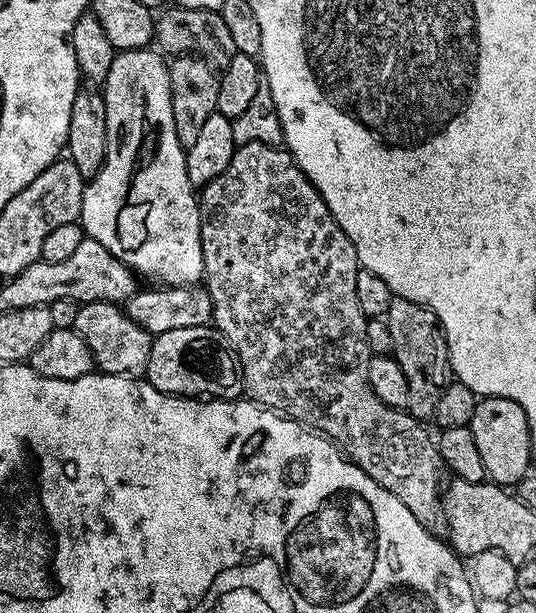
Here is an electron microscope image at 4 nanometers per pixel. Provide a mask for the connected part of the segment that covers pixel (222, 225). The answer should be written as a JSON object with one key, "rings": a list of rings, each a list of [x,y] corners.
{"rings":[[[255,140],[249,144],[241,144],[232,154],[230,166],[218,174],[211,182],[203,185],[198,192],[200,205],[200,241],[202,242],[202,258],[204,259],[203,287],[208,297],[212,299],[212,324],[217,332],[224,337],[229,348],[236,353],[236,359],[240,361],[240,372],[244,376],[244,390],[249,400],[255,400],[263,404],[265,408],[271,408],[279,412],[281,416],[289,420],[297,420],[319,435],[328,437],[337,448],[361,468],[378,486],[390,490],[414,518],[425,528],[431,536],[443,537],[448,523],[444,517],[444,498],[442,495],[442,483],[440,479],[446,476],[444,459],[440,456],[440,450],[435,439],[428,437],[428,432],[421,421],[415,420],[408,411],[402,408],[391,408],[381,402],[368,381],[368,361],[370,351],[367,344],[366,328],[368,320],[364,311],[358,306],[358,294],[356,293],[356,274],[360,268],[360,259],[356,257],[356,247],[350,242],[350,238],[344,233],[344,229],[337,224],[328,209],[320,192],[309,182],[308,177],[301,172],[296,161],[292,159],[292,153],[276,144],[263,144]]]}

